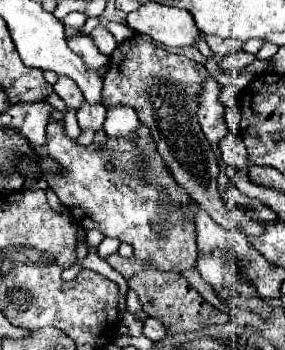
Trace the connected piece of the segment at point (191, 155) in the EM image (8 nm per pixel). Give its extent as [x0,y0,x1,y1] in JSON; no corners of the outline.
[104,36,262,238]

